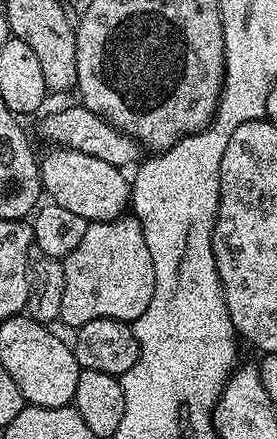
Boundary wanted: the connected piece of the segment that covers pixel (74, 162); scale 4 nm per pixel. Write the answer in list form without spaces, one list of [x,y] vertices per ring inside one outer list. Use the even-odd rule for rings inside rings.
[[[66,148],[52,149],[48,155],[42,155],[40,170],[42,189],[49,202],[60,205],[60,209],[69,209],[91,223],[103,223],[123,216],[130,201],[130,183],[124,176],[123,168],[108,165],[92,153],[80,153]]]

